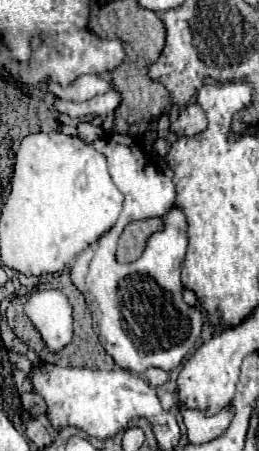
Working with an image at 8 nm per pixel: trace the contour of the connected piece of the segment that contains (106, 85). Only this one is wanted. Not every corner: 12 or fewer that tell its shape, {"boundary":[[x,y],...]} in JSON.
{"boundary":[[82,75],[68,87],[48,89],[64,101],[88,101],[112,89],[100,75]]}

